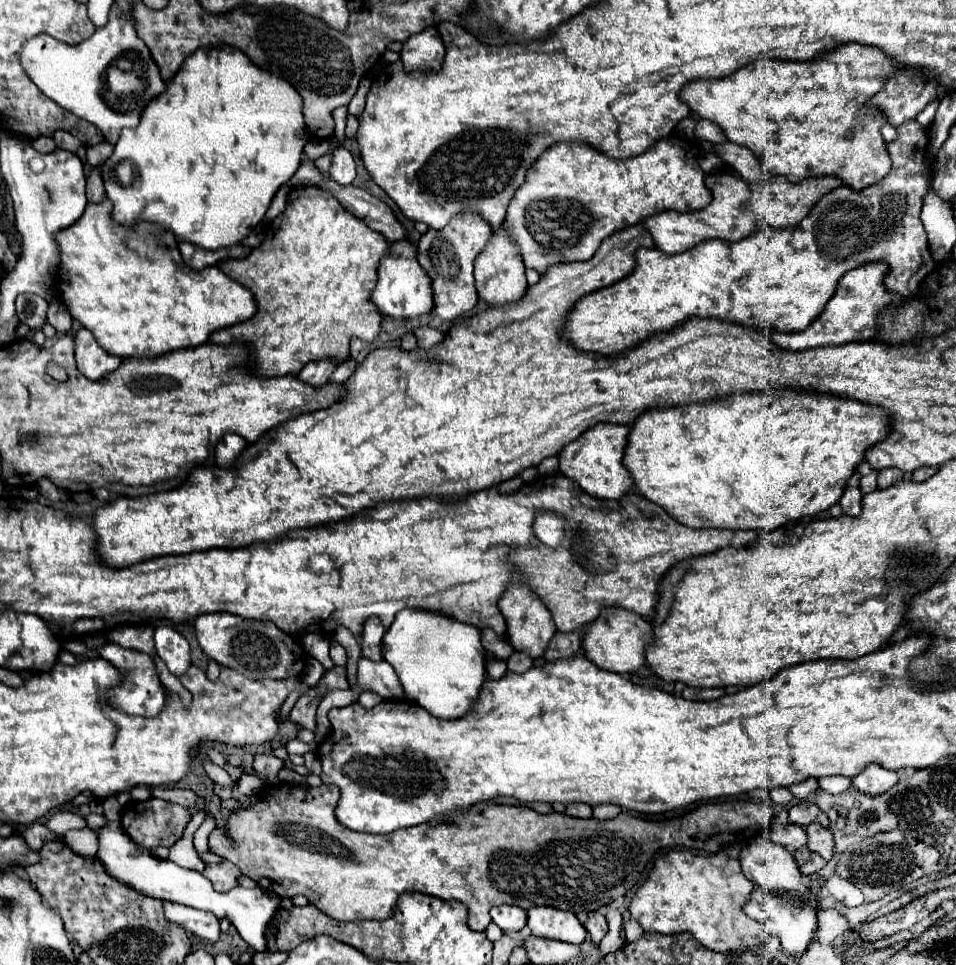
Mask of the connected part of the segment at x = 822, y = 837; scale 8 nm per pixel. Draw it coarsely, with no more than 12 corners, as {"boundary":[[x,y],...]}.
{"boundary":[[807,824],[807,848],[823,860],[833,856],[833,834]]}

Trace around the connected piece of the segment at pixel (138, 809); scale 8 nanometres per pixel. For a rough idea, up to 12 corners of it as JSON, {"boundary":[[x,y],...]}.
{"boundary":[[131,800],[121,826],[137,844],[171,848],[191,810]]}

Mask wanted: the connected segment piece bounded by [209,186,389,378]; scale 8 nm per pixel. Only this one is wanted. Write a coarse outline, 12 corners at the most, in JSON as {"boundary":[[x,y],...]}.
{"boundary":[[299,188],[247,258],[217,268],[257,314],[209,336],[255,376],[375,340],[387,240]]}

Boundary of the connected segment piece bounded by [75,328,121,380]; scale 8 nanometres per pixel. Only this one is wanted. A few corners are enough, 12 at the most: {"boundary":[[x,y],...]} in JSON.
{"boundary":[[87,328],[75,334],[79,372],[103,378],[121,364]]}

